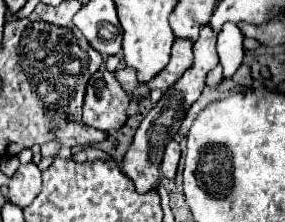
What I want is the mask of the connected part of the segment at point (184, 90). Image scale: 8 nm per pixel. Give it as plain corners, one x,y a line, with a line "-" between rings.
210,26
202,28
202,34
198,38
198,42
194,44
194,66
190,70
186,70
186,74
178,80
178,84
170,86
170,90
166,90
160,98
160,102
148,112
148,116
142,120
142,124
138,126
134,140
128,148
128,152
124,154
122,160
122,174
126,174
134,186
138,194
146,194
158,188
158,178
160,178
160,160
164,154
166,144
172,140
172,136
178,132
182,118
186,116
186,110
198,100
198,94
202,94
204,88
204,80
206,74
218,64
218,54
216,54
216,34
212,34

